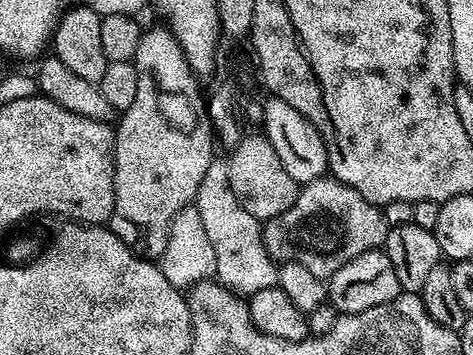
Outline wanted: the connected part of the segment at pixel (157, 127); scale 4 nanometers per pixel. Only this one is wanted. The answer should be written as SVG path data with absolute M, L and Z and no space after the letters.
M167 25L144 30L134 61L138 71L138 92L134 96L134 104L123 110L119 115L120 123L114 126L116 149L112 152L112 162L116 171L110 228L114 236L118 236L118 240L122 240L122 244L129 246L135 254L156 260L166 248L172 221L196 201L196 193L214 159L214 135L205 95L200 95L200 86L196 83L197 75Z

